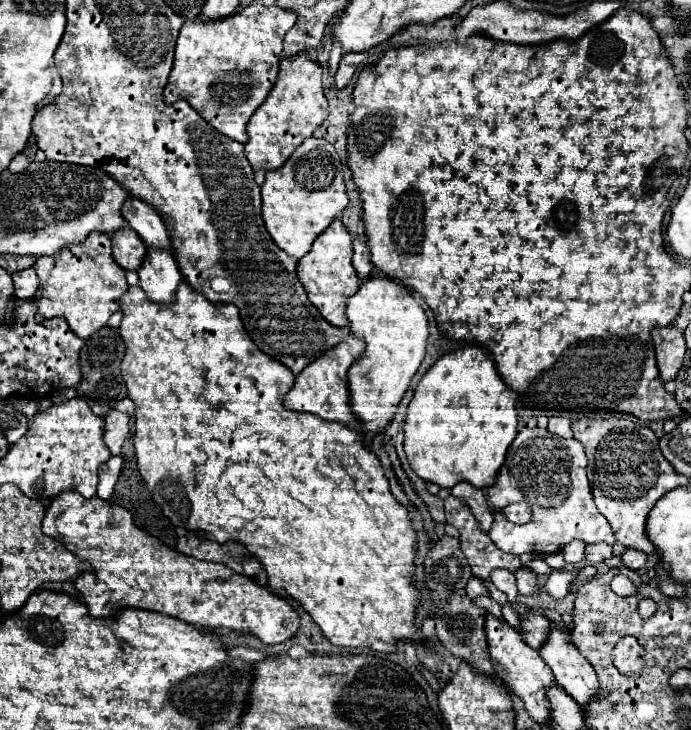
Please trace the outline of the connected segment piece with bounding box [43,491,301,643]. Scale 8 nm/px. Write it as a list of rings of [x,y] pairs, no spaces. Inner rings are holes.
[[[77,491],[59,493],[45,513],[43,531],[59,537],[79,559],[91,563],[93,571],[77,577],[75,587],[93,617],[111,617],[125,607],[147,609],[199,627],[227,627],[251,633],[263,643],[289,641],[301,627],[299,613],[253,577],[239,575],[223,563],[199,561],[163,545],[157,537],[139,529],[125,507],[99,497],[85,499]]]

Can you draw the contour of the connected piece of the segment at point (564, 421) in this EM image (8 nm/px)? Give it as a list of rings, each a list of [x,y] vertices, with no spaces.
[[[549,417],[549,427],[547,429],[551,429],[551,433],[561,435],[561,437],[573,437],[571,419],[567,419],[567,417]]]

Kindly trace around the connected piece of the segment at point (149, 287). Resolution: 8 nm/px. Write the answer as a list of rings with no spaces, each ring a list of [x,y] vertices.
[[[149,251],[141,265],[139,285],[149,297],[149,301],[157,305],[175,303],[177,289],[183,283],[183,275],[173,255],[163,255],[163,251]]]

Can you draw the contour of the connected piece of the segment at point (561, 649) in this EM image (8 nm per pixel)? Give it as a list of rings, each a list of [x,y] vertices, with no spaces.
[[[551,625],[551,639],[539,649],[539,655],[567,695],[571,695],[581,709],[587,709],[599,693],[597,675],[557,625]]]

